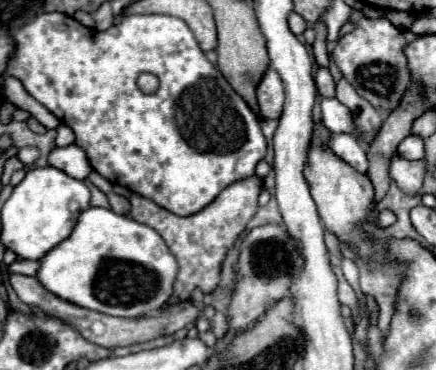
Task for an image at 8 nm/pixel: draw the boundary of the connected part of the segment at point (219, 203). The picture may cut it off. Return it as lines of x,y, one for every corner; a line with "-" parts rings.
257,176
239,180
231,186
227,186
207,208
203,208
201,212
197,212
193,216
185,216
185,218
157,206
153,200
149,200
141,194
131,194
129,218
157,230
161,234
161,238
165,238
169,252
177,258
177,264
179,264
177,282
173,284
173,298
169,298
169,302
163,306
163,310
167,310
173,302
189,300
191,292
195,288
199,288
203,294
209,294
219,286
221,264
223,264
227,252
235,246
235,240
239,238
239,234
245,230
247,222
257,212
257,198
259,198
261,190
263,190
263,180

